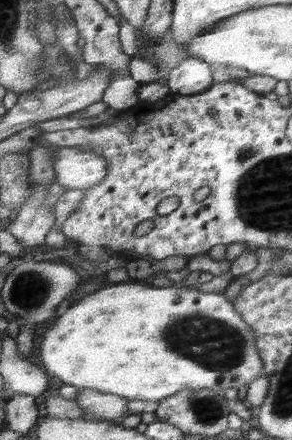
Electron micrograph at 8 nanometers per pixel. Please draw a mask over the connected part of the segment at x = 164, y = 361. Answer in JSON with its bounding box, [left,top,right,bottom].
[40,282,265,407]

